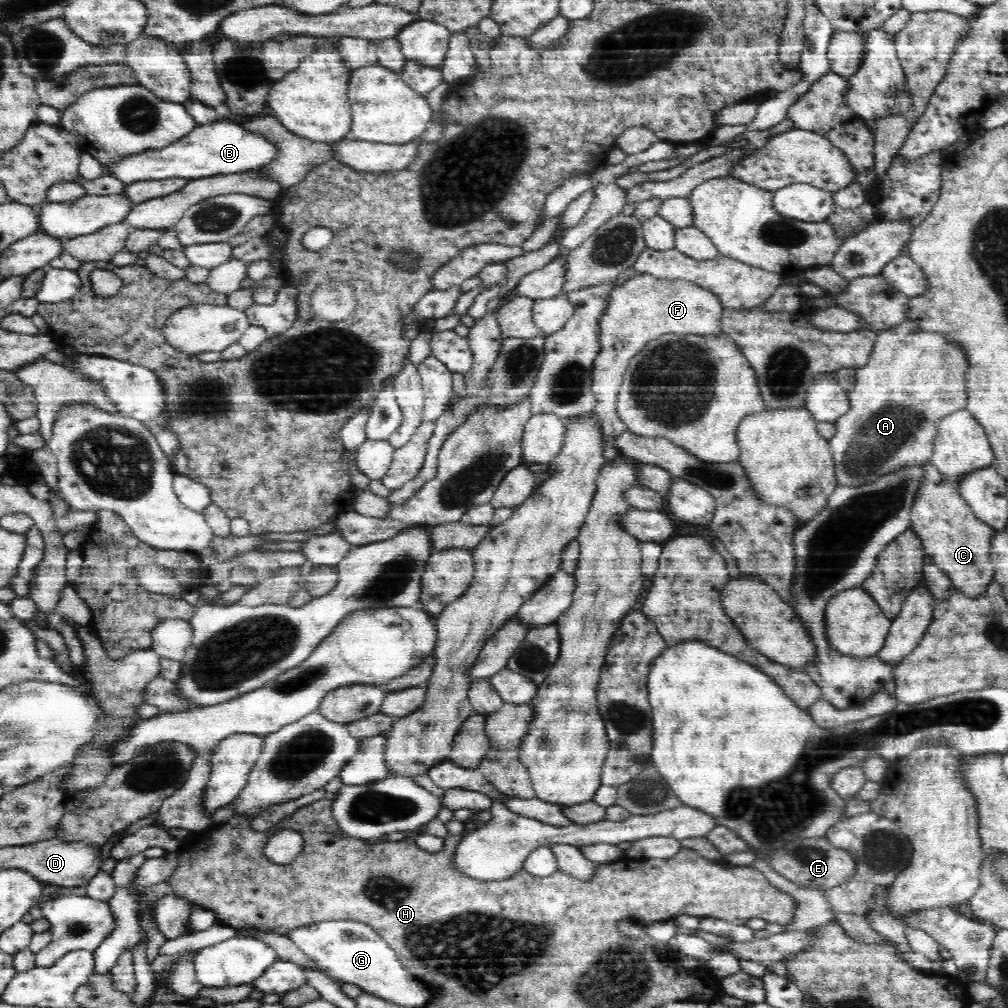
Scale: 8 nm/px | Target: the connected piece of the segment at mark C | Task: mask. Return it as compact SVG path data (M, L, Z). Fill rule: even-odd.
M923 463L926 475L911 508L911 529L920 537L926 556L952 579L953 587L964 595L979 598L993 578L992 537L994 528L972 512L969 504L932 463Z

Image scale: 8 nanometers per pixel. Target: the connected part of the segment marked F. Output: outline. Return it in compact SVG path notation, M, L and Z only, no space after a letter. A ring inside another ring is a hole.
M647 273L622 281L606 297L604 317L600 317L598 342L601 350L593 364L592 392L596 396L594 413L601 428L610 434L628 430L617 412L617 397L628 363L650 341L668 334L713 336L722 334L724 306L712 290L686 280L667 280Z

